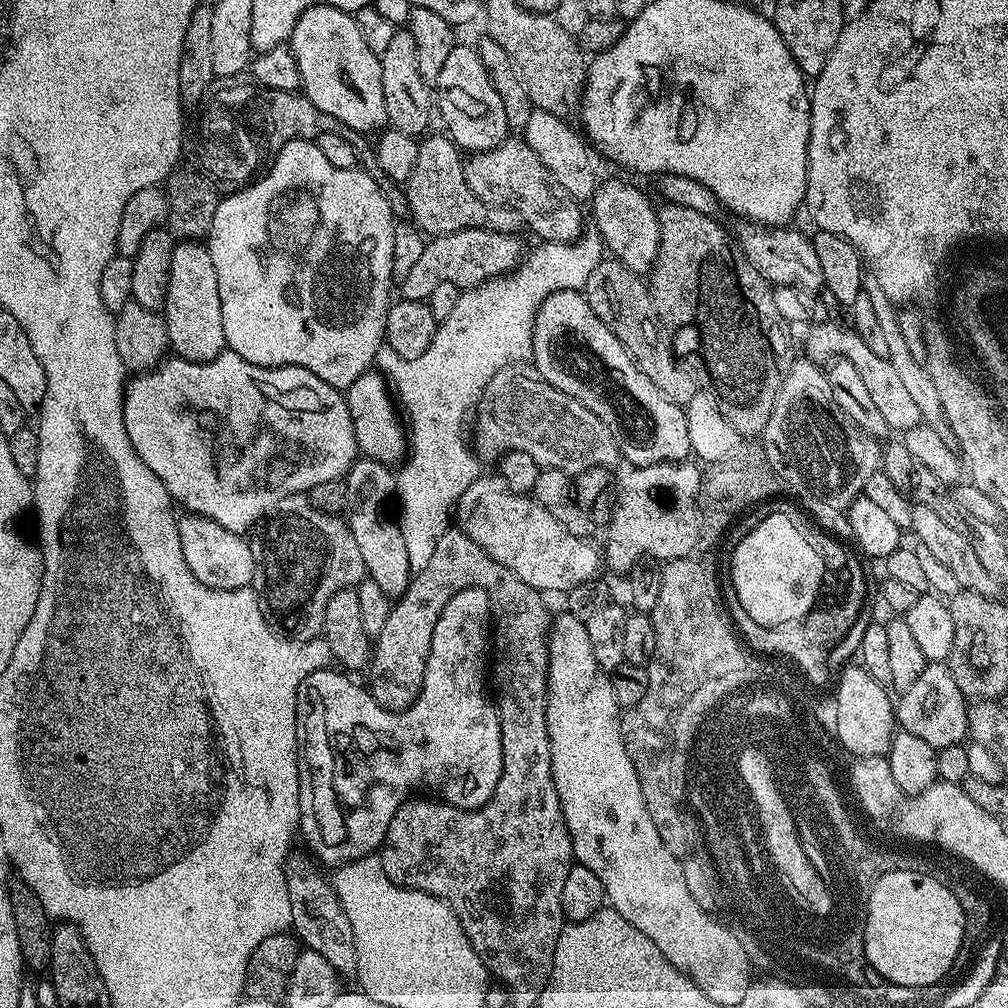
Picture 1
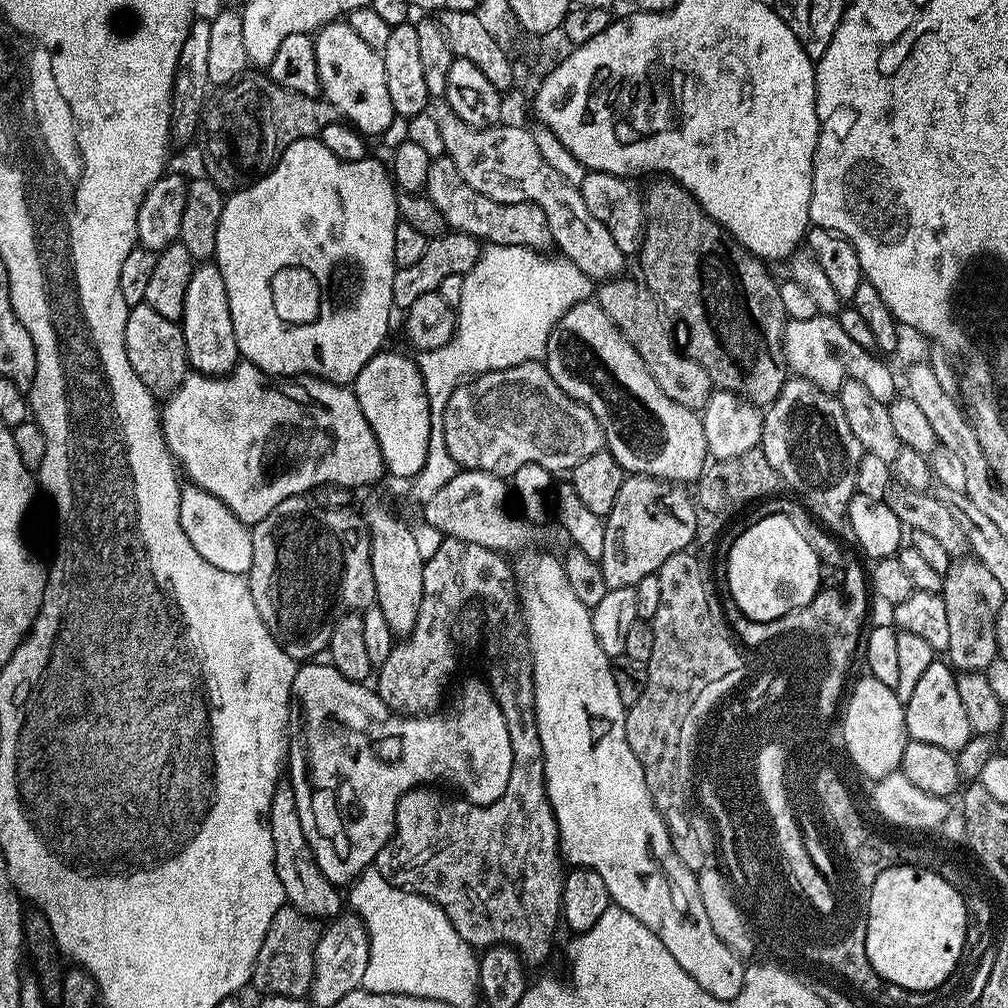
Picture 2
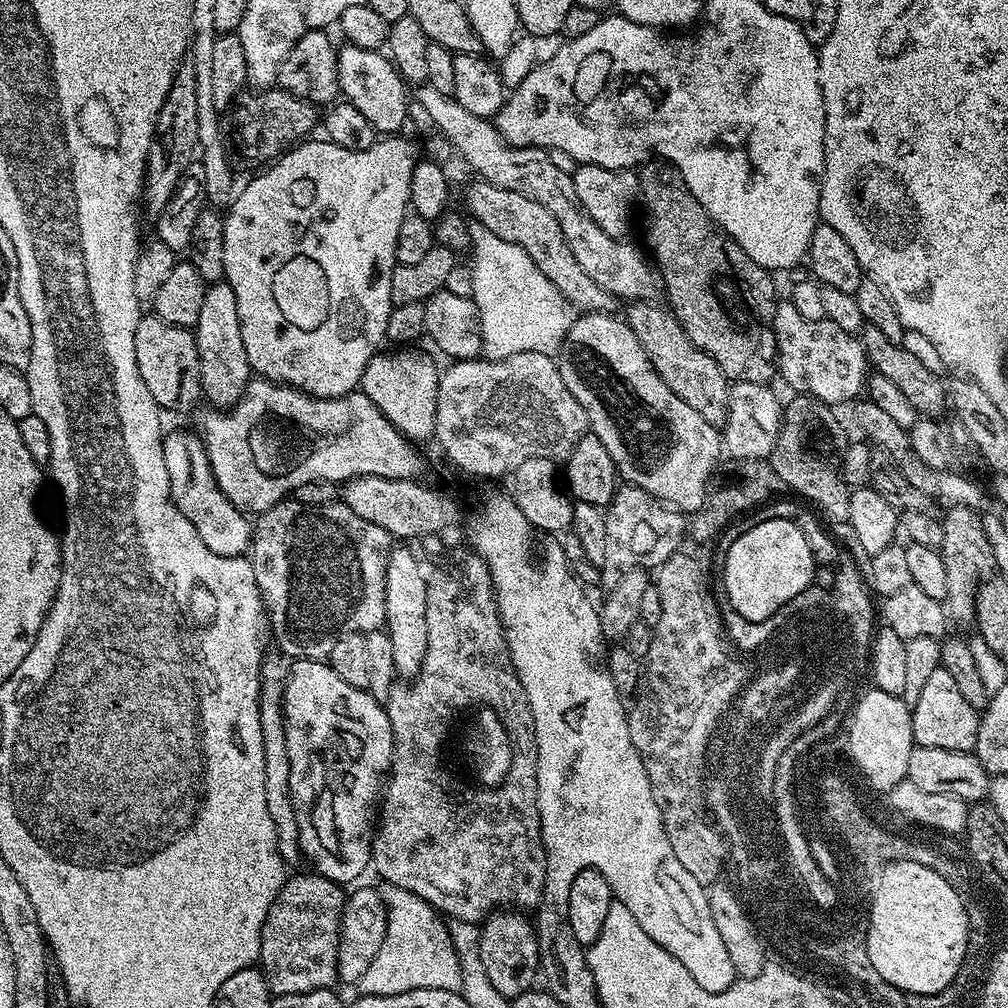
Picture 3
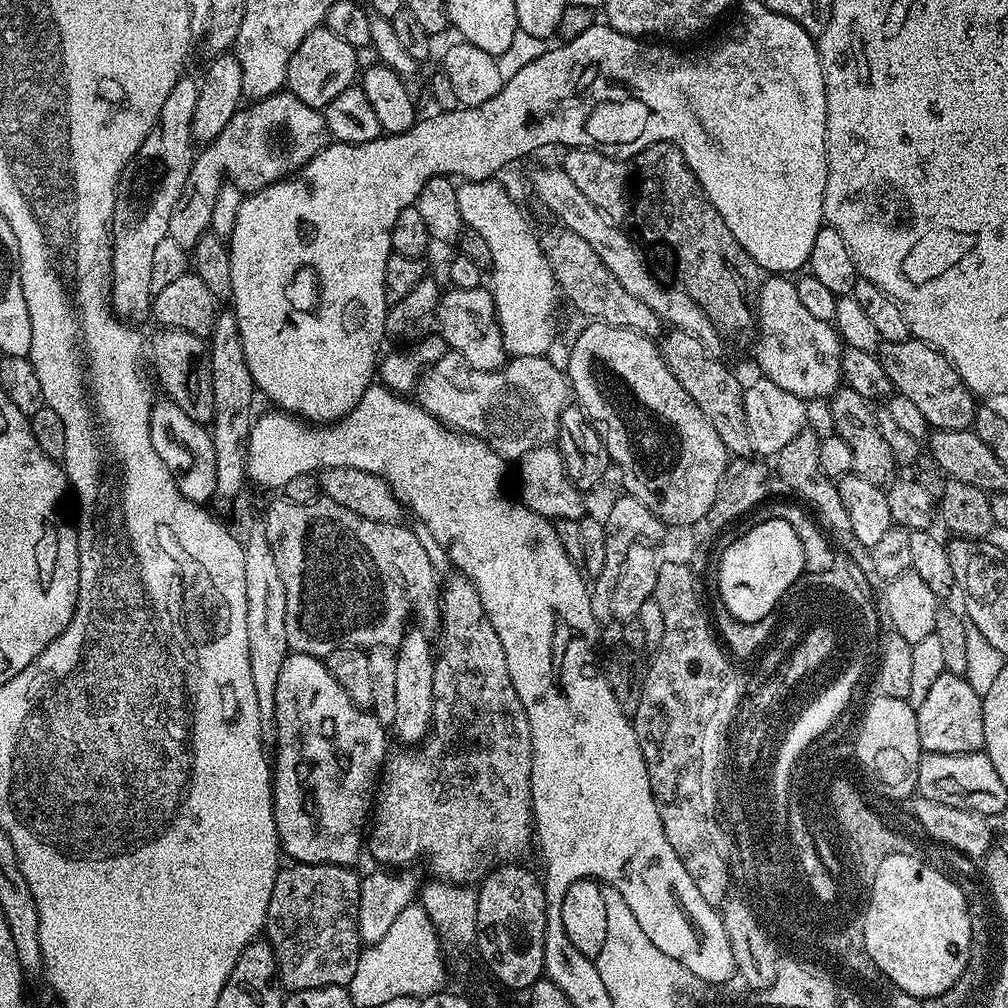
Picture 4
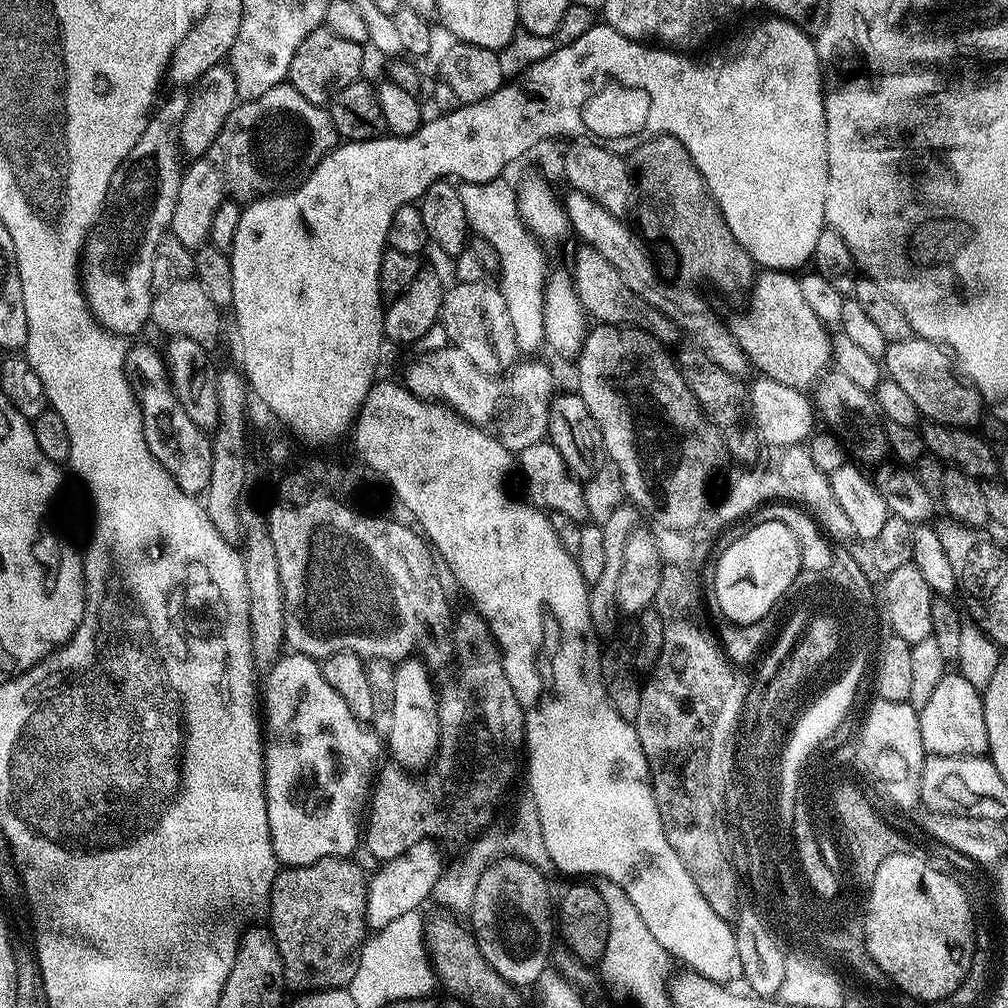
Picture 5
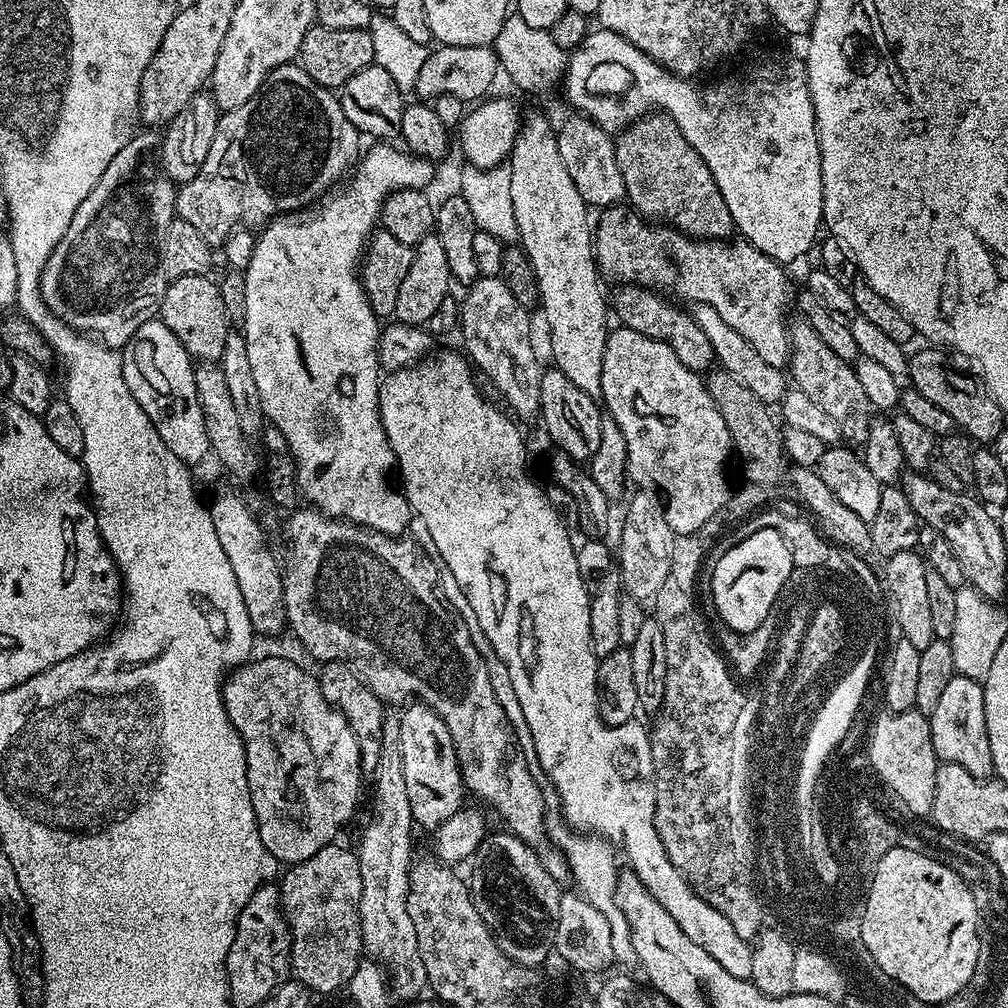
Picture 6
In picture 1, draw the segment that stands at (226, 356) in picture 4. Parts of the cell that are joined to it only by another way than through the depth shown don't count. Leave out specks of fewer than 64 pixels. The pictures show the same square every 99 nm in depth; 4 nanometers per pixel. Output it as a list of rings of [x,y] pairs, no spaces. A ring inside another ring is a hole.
[[[180,240],[174,246],[162,315],[168,331],[169,349],[179,359],[190,362],[210,362],[226,351],[226,330],[222,330],[222,298],[218,298],[218,273],[214,270],[214,258],[210,258],[207,243]]]

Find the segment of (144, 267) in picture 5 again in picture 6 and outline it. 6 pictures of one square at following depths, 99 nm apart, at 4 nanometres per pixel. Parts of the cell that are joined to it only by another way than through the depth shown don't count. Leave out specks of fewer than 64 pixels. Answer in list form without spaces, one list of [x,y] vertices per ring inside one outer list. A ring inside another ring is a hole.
[[[137,131],[132,139],[114,154],[106,174],[98,178],[94,190],[86,194],[82,206],[70,218],[66,234],[51,254],[40,275],[40,297],[50,314],[57,316],[66,326],[76,332],[87,334],[105,348],[123,349],[128,339],[147,320],[157,315],[160,299],[164,297],[166,281],[160,272],[160,244],[164,241],[166,226],[174,218],[177,185],[163,172],[157,160],[158,136],[155,131]]]

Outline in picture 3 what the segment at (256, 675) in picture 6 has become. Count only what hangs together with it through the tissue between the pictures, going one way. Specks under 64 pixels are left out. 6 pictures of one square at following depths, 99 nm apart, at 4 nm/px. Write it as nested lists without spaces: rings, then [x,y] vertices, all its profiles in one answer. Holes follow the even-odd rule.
[[[324,660],[291,661],[284,691],[286,750],[292,759],[290,798],[298,818],[300,851],[315,871],[341,886],[351,885],[372,862],[372,838],[378,827],[378,801],[392,765],[394,729],[385,705],[363,688],[342,682]]]

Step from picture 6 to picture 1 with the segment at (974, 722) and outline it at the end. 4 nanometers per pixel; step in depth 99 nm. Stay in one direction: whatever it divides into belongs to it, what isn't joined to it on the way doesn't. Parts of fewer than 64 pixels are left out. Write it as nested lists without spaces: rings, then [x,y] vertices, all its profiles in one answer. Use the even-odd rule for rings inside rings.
[[[929,662],[926,670],[910,686],[910,690],[899,693],[895,701],[896,723],[901,729],[914,738],[922,738],[937,750],[946,746],[960,746],[968,735],[968,704],[958,690],[958,682],[954,682],[954,674],[944,662]]]

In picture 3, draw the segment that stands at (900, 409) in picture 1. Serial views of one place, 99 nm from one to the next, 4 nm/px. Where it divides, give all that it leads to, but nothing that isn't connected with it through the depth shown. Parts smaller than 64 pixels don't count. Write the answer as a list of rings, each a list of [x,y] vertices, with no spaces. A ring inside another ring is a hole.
[[[791,302],[777,303],[772,329],[776,335],[778,376],[793,388],[793,393],[812,396],[823,404],[837,406],[847,400],[855,401],[865,391],[870,365],[861,341],[853,333],[834,326],[834,322],[826,318],[806,322]]]

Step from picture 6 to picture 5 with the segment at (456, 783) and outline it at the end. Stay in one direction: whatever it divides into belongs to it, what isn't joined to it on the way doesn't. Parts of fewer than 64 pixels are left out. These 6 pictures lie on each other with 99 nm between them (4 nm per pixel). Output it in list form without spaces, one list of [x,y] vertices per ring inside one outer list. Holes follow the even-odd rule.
[[[420,658],[401,660],[395,665],[394,674],[394,719],[390,734],[386,738],[386,748],[392,751],[391,758],[405,770],[427,769],[436,758],[440,746],[440,700],[438,692],[432,689],[429,665]]]

